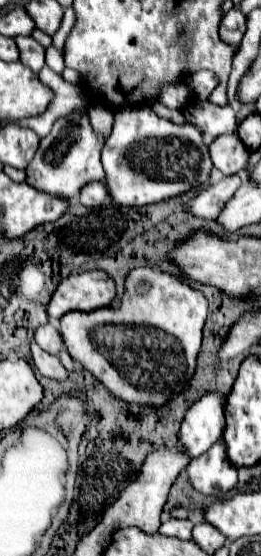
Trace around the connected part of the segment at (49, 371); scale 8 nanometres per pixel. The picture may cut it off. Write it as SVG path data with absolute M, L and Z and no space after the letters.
M31 343L31 353L33 353L33 365L43 377L49 377L53 381L65 381L67 379L67 369L59 361L59 357L45 353L43 349L37 347L37 343Z

